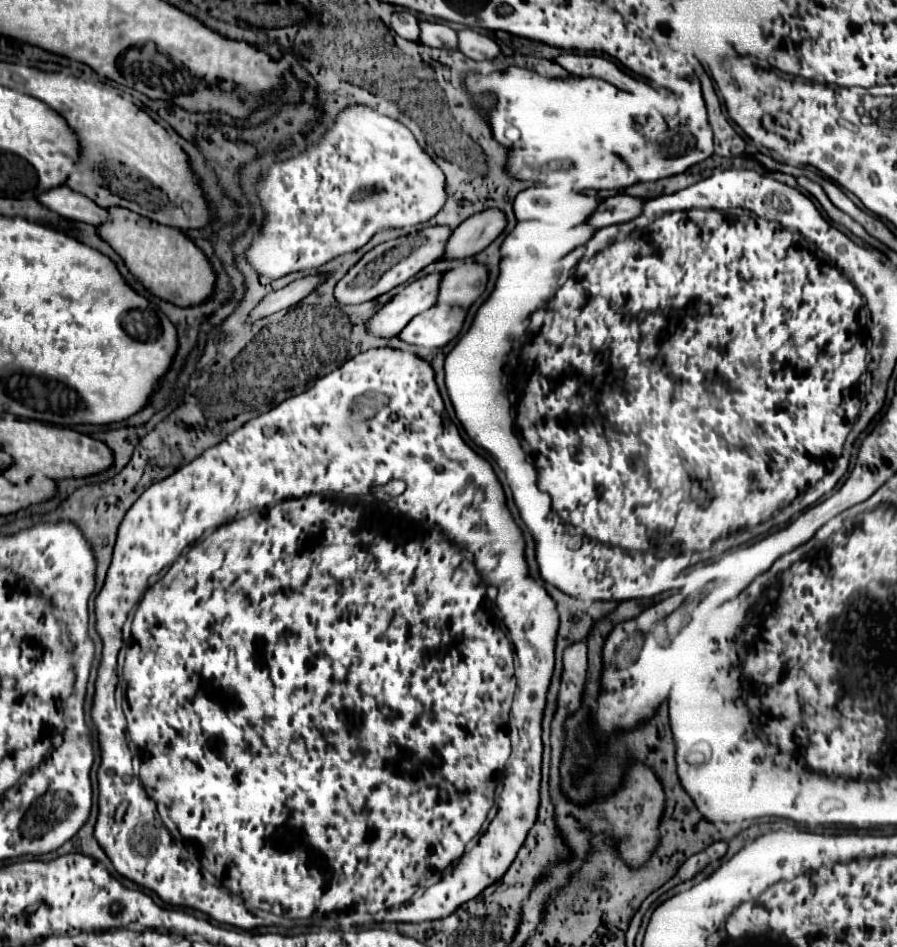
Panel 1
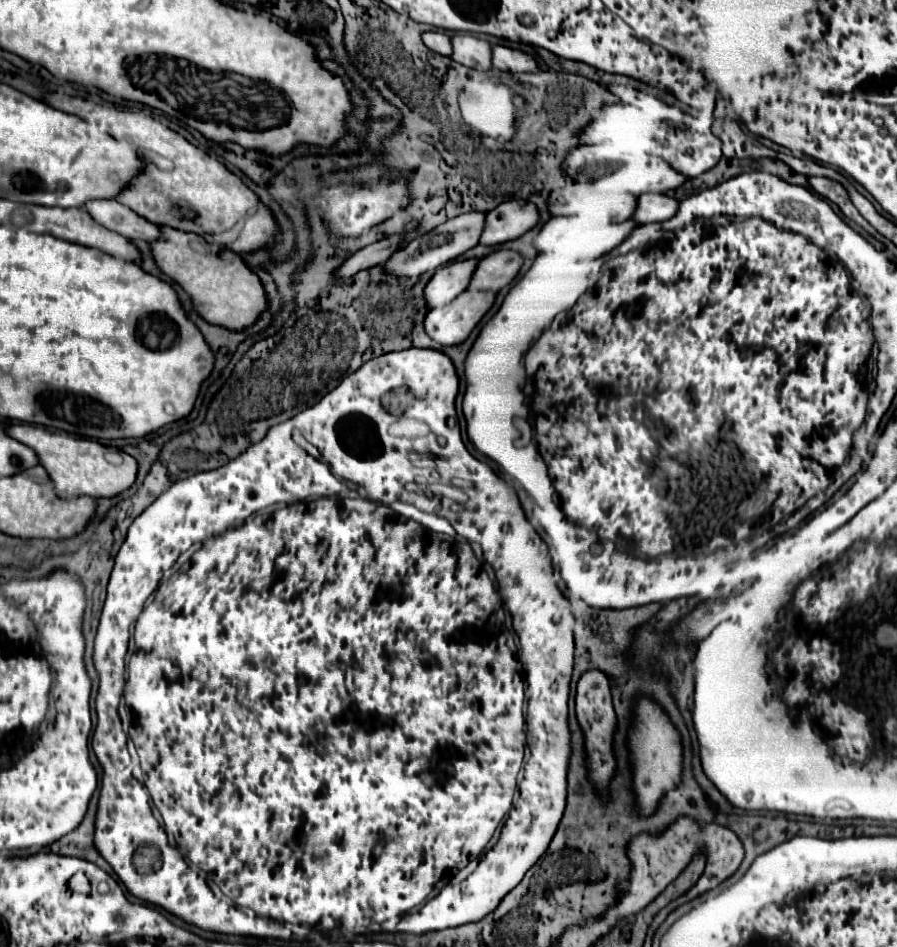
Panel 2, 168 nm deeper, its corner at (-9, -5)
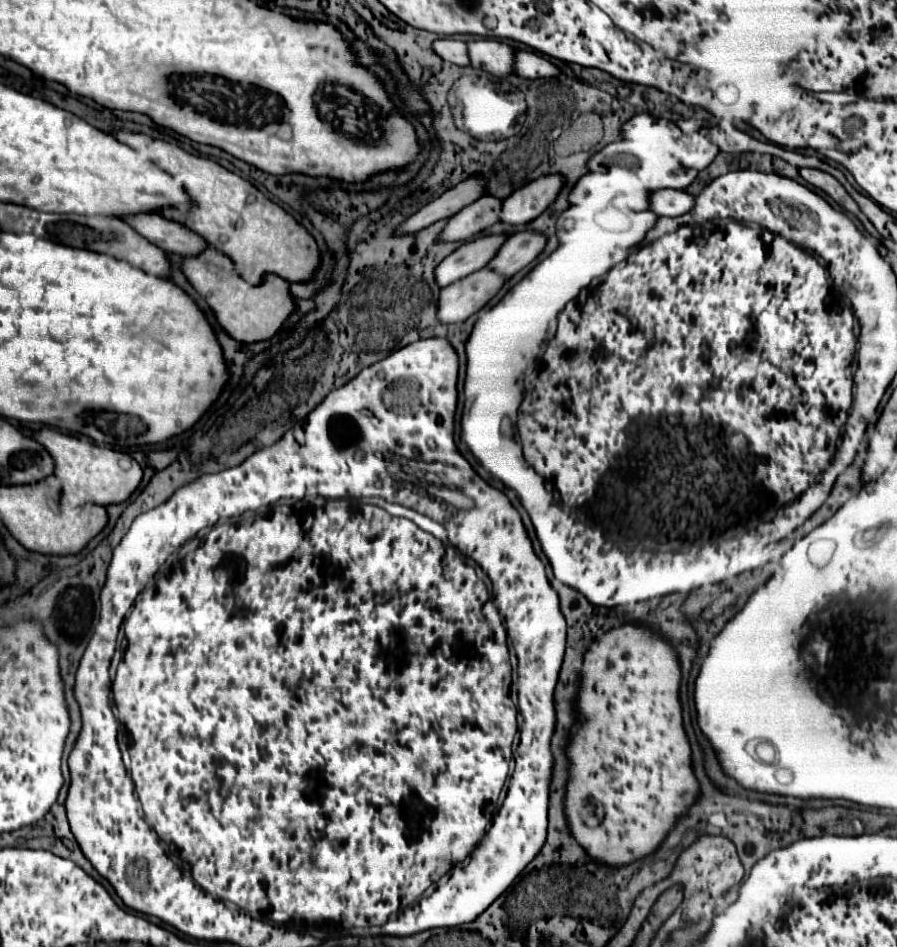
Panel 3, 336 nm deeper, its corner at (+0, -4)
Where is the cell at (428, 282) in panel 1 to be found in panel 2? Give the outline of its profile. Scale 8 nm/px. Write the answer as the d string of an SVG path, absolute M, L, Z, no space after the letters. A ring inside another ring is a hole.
M463 260L463 262L451 262L447 266L441 266L425 286L427 310L445 306L447 302L455 300L469 286L475 266L477 260Z

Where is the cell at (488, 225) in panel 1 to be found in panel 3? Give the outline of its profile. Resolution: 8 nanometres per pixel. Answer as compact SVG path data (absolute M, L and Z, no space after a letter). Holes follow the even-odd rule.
M550 173L544 177L538 177L536 181L530 181L522 189L514 191L502 207L502 221L510 225L524 225L532 219L536 219L554 199L558 197L566 177L560 173Z

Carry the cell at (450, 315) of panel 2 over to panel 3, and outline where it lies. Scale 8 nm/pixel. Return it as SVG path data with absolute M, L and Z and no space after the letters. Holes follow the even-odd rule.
M480 269L470 273L462 281L450 283L440 291L438 319L442 323L462 323L470 315L478 313L508 281L510 277L494 273L492 269Z

